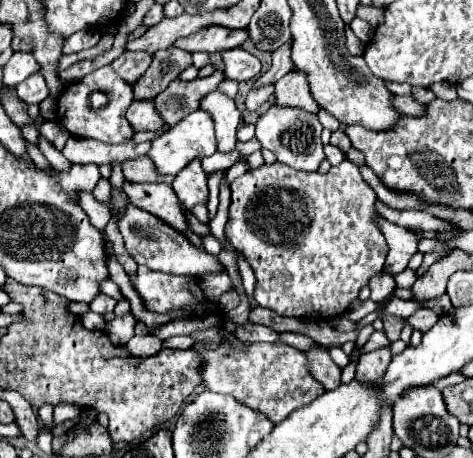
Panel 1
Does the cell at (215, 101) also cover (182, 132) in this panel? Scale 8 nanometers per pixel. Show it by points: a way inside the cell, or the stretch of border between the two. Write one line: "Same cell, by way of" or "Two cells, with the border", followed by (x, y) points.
Two cells, with the border (199, 109), (201, 111), (208, 112), (208, 114), (212, 117), (213, 123), (215, 124), (217, 151)

